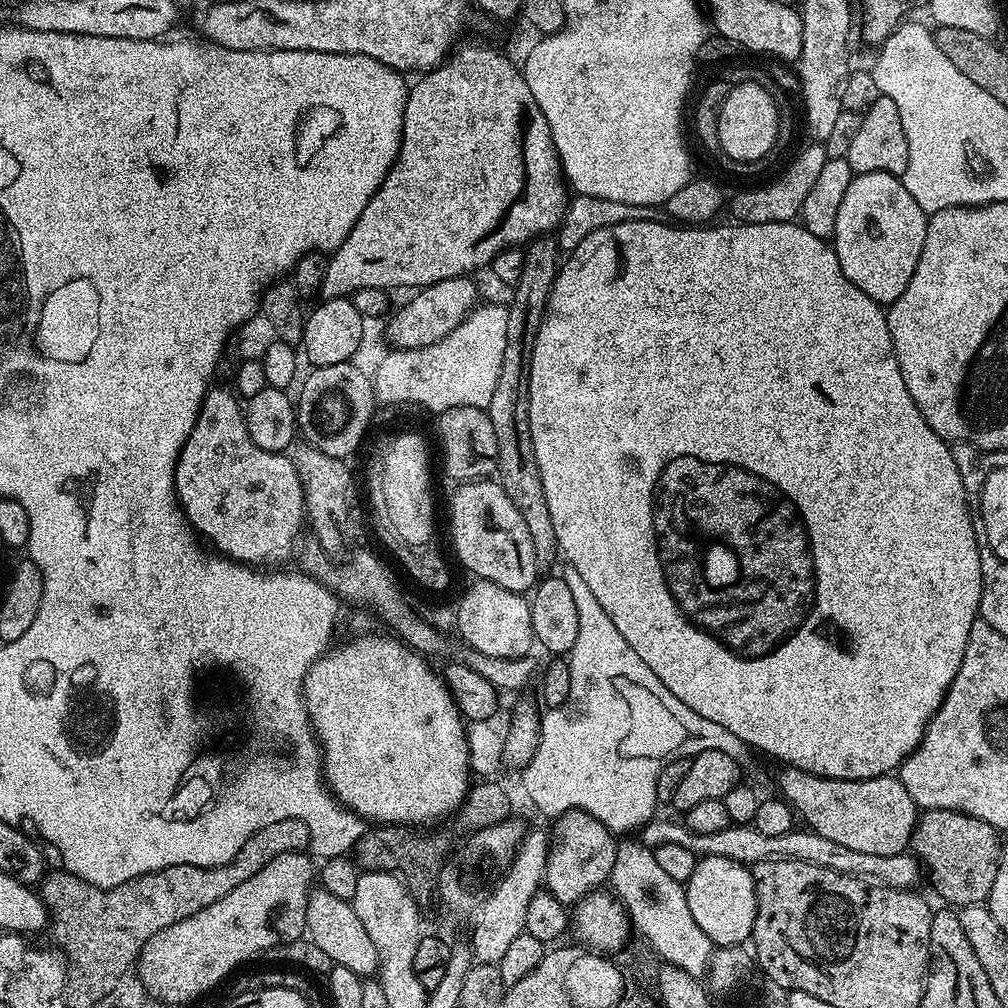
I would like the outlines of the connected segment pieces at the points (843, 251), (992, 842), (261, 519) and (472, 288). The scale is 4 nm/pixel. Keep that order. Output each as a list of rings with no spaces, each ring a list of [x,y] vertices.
[[[888,172],[853,175],[838,210],[834,237],[842,274],[846,274],[862,294],[874,298],[882,306],[894,303],[902,290],[910,286],[910,278],[914,278],[914,266],[918,266],[926,242],[928,218],[929,213],[914,202],[901,177]]]
[[[925,809],[916,821],[911,851],[920,860],[945,903],[961,908],[985,903],[997,878],[1004,843],[999,829],[960,811]]]
[[[209,387],[204,395],[194,430],[190,430],[190,438],[186,438],[176,459],[176,499],[189,525],[199,535],[201,532],[219,555],[238,564],[272,570],[291,558],[292,543],[299,538],[300,527],[305,527],[302,482],[291,455],[262,450],[254,444],[237,393],[231,387],[216,387]]]
[[[471,275],[455,276],[419,289],[413,295],[416,296],[413,300],[406,301],[397,310],[396,316],[387,317],[389,320],[384,332],[392,343],[391,347],[396,350],[425,348],[436,340],[446,338],[446,334],[454,331],[468,317],[468,313],[477,307],[476,284],[472,280],[475,279]]]

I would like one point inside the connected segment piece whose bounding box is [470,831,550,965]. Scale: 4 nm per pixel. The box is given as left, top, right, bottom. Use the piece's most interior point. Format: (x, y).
(502, 917)

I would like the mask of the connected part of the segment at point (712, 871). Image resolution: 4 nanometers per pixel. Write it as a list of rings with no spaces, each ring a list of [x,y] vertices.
[[[701,856],[684,889],[690,915],[716,948],[735,948],[751,941],[756,917],[756,883],[749,865],[730,858]]]

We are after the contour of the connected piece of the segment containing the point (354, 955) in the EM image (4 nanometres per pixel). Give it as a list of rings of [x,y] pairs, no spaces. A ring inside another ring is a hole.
[[[317,887],[308,896],[306,906],[306,936],[313,940],[318,950],[323,950],[333,964],[346,966],[346,970],[354,970],[361,978],[368,978],[379,969],[380,955],[370,942],[370,934],[366,934],[366,926],[354,914],[351,903],[342,898],[334,898],[325,888]]]

